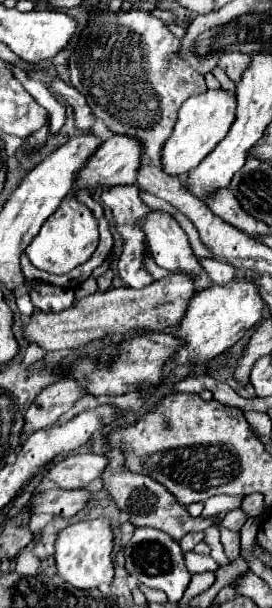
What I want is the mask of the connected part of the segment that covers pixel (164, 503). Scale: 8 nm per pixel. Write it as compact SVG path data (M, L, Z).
M109 450L105 452L105 458L109 458L109 466L105 466L105 474L101 474L103 480L103 488L115 498L117 506L131 514L129 522L136 527L152 527L169 534L177 542L185 536L185 534L196 531L203 531L213 525L213 520L219 515L207 518L193 518L185 506L181 506L177 502L177 498L173 498L173 494L169 494L159 482L155 482L149 476L141 476L141 474L131 474L125 468L125 460L121 450Z

